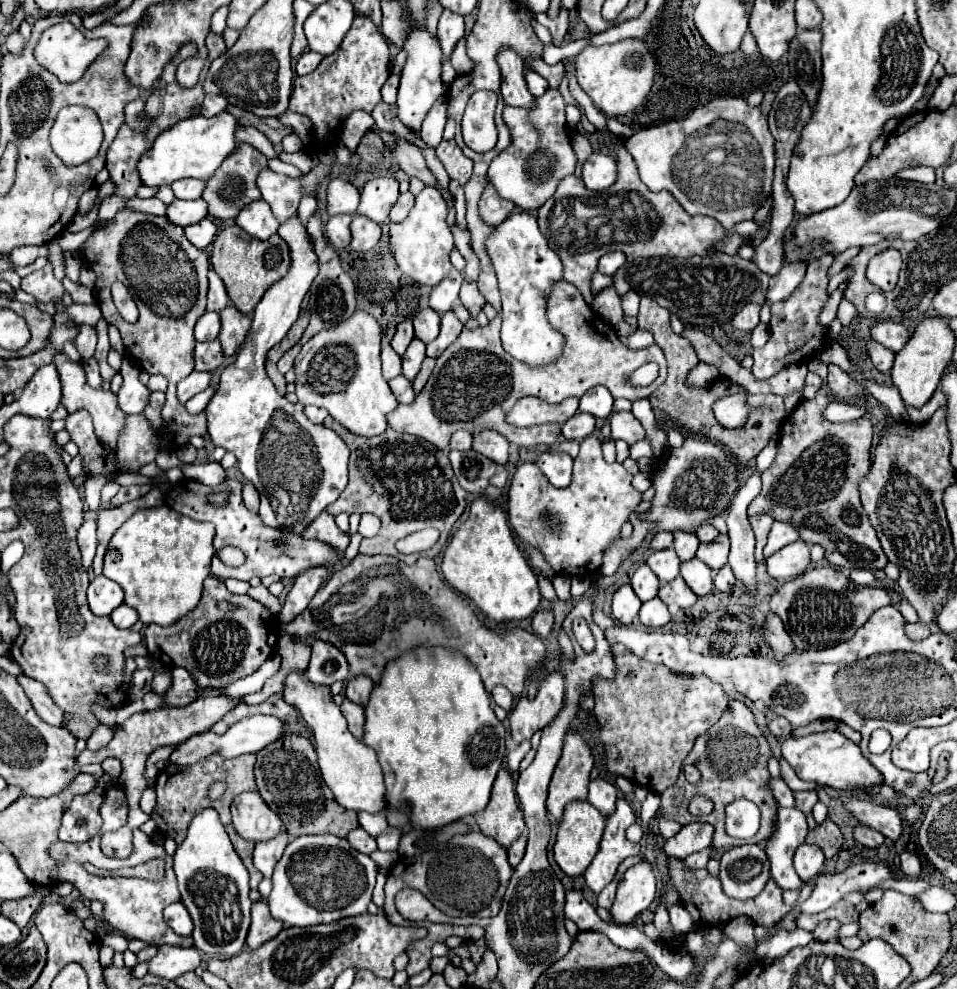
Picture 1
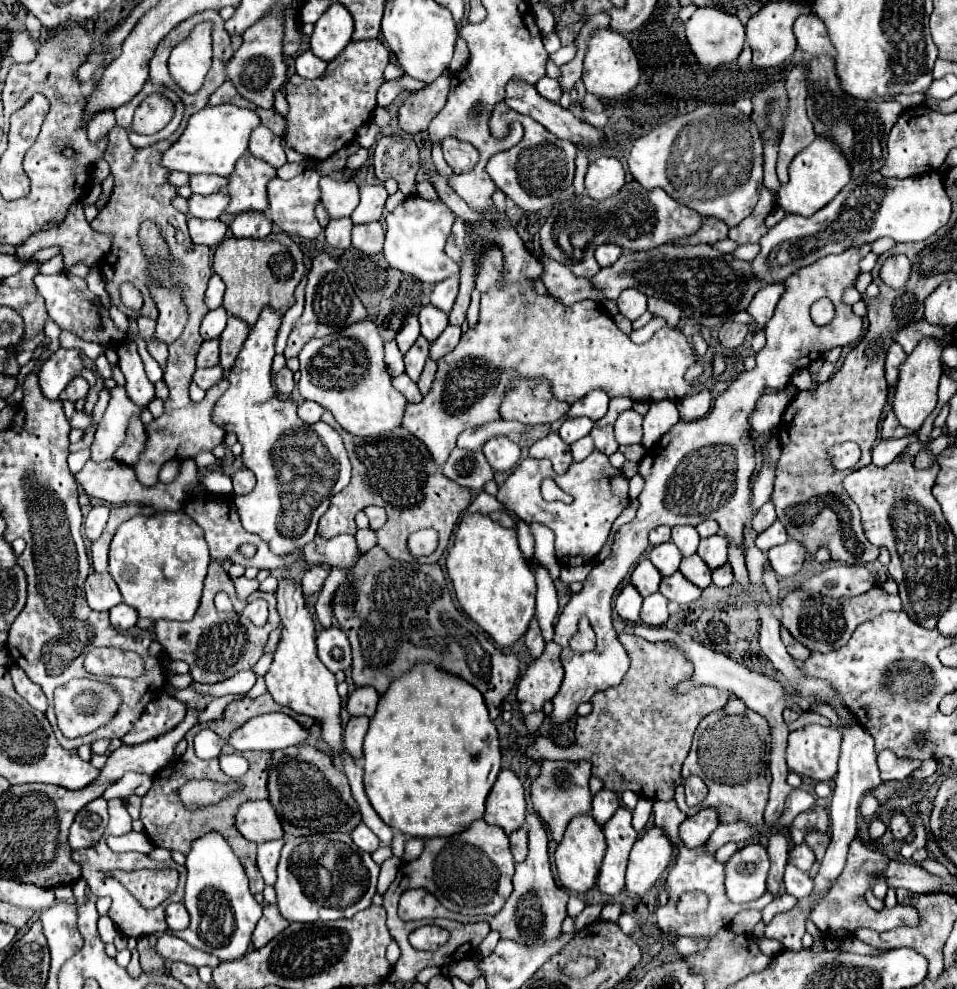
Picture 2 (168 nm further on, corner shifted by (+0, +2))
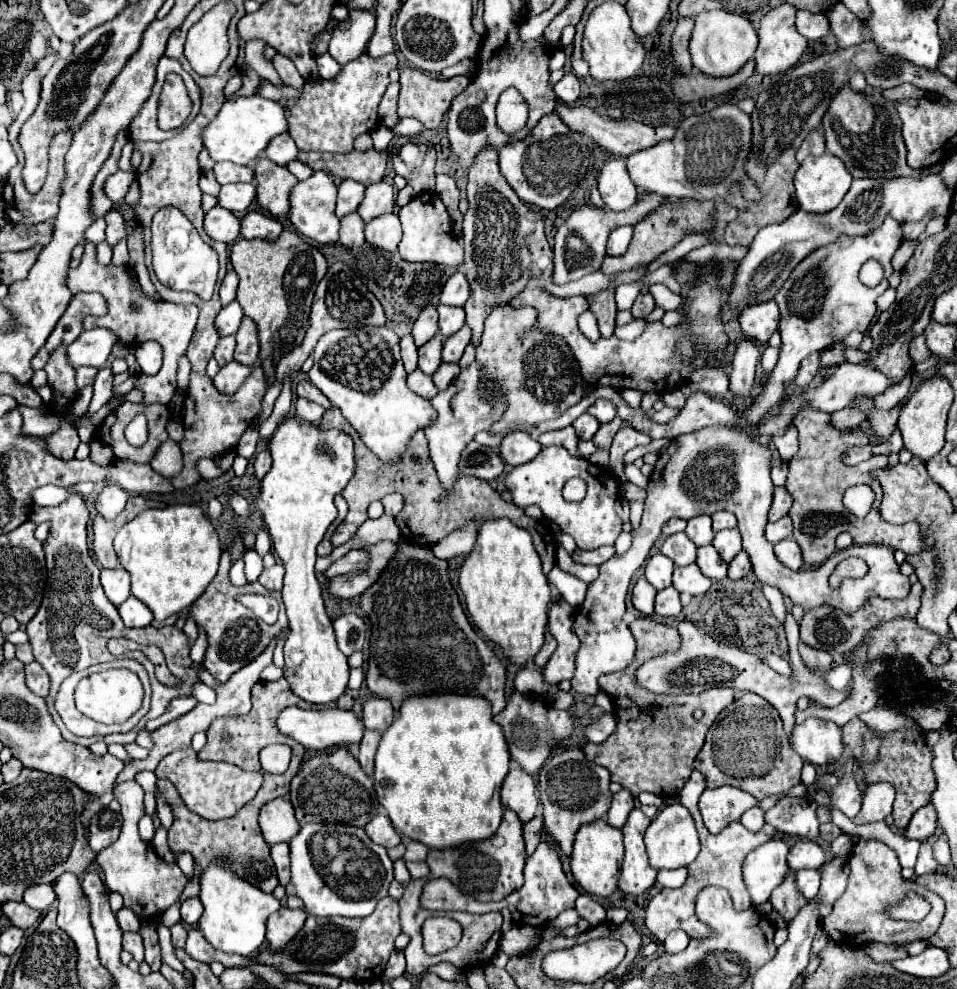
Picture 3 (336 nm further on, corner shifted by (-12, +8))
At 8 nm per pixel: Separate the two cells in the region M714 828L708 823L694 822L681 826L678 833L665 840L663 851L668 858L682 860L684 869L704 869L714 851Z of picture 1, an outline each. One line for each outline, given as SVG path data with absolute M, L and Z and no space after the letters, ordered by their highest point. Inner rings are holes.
M694 822L681 826L678 833L665 840L663 851L668 858L685 859L712 846L714 828L708 823Z
M710 846L707 849L703 849L703 851L701 852L688 855L687 857L685 857L685 859L682 860L684 869L697 870L706 868L712 851L714 851L714 848Z

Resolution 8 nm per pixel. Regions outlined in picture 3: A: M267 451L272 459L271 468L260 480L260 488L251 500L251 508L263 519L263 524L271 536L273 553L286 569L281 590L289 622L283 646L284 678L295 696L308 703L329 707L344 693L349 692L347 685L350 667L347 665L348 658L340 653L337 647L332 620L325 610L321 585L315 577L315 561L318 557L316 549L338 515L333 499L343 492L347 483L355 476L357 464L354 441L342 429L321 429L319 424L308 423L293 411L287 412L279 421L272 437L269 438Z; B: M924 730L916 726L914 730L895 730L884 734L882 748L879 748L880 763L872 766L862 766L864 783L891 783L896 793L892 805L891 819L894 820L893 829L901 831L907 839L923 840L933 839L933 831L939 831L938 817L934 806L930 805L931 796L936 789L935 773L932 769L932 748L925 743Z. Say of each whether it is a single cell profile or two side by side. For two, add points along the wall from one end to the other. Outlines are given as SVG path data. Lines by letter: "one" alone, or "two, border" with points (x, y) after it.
A: one
B: two, border (929, 804), (920, 807), (910, 817), (902, 832)

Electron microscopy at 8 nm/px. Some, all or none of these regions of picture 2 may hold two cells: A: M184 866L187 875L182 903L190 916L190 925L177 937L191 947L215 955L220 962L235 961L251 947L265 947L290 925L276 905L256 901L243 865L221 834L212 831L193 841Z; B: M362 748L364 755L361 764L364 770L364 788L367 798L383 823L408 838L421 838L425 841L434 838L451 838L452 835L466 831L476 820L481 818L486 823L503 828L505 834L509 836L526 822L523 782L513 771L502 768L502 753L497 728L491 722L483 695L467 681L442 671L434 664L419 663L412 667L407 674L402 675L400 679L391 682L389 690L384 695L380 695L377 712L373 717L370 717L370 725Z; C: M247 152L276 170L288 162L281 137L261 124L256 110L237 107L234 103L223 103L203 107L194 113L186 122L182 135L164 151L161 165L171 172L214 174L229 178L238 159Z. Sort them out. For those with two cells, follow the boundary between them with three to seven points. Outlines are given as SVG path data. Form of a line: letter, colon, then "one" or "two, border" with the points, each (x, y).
A: two, border (264, 904), (261, 916), (251, 934), (251, 946)
B: two, border (502, 768), (486, 796), (482, 817)
C: two, border (261, 125), (257, 126), (250, 133), (247, 143), (248, 151)

